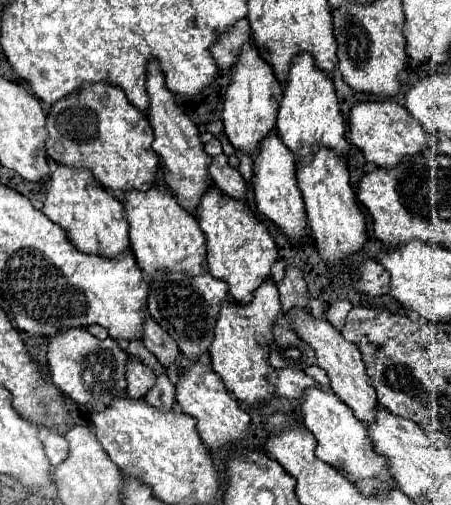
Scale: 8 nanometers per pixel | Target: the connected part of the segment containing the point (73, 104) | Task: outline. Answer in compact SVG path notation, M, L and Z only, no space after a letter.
M106 82L84 84L76 94L62 98L58 104L50 108L48 114L48 156L54 162L60 162L70 168L86 168L92 172L98 186L112 190L116 194L124 194L128 190L146 192L156 186L158 172L158 154L152 150L152 126L144 118L142 112L134 110L134 106L126 100L126 94L120 88L114 88Z

